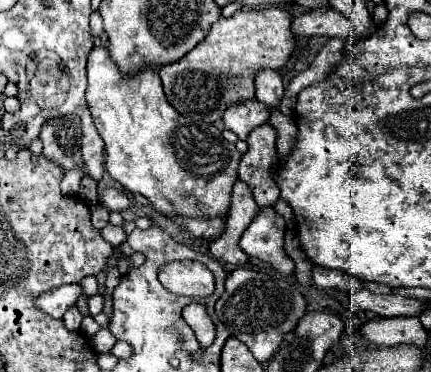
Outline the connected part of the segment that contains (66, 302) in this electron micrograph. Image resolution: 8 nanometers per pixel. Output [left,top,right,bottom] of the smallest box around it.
[38,284,82,320]

